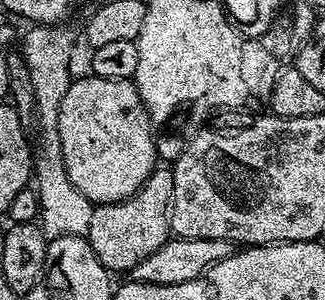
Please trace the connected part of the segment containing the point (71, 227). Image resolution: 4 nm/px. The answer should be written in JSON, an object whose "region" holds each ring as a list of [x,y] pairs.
{"region":[[[35,25],[30,28],[31,32],[23,39],[23,48],[21,54],[27,68],[31,71],[33,81],[33,97],[35,98],[35,118],[33,120],[34,126],[39,126],[39,140],[34,140],[33,143],[33,183],[39,193],[39,218],[38,222],[41,224],[44,235],[54,237],[56,235],[81,235],[87,236],[89,233],[89,221],[93,218],[96,204],[89,201],[89,197],[85,197],[85,193],[81,193],[81,189],[77,189],[77,185],[73,185],[73,181],[69,181],[69,173],[65,173],[65,165],[63,164],[63,154],[61,153],[61,137],[59,136],[59,106],[65,97],[65,93],[69,89],[69,85],[73,82],[73,74],[71,75],[71,50],[75,47],[75,35],[67,28],[67,25]]]}

